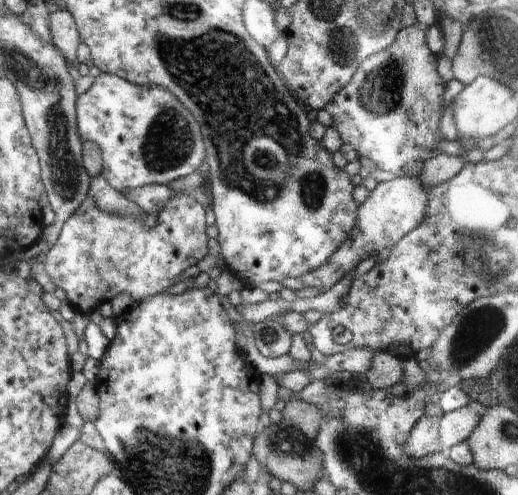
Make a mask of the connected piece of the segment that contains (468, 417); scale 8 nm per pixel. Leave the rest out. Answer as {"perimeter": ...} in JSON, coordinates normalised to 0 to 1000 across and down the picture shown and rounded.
{"perimeter":[[[909,810],[892,824],[855,834],[857,844],[846,861],[846,913],[861,913],[871,901],[902,891],[919,869],[934,826],[927,814]]]}

